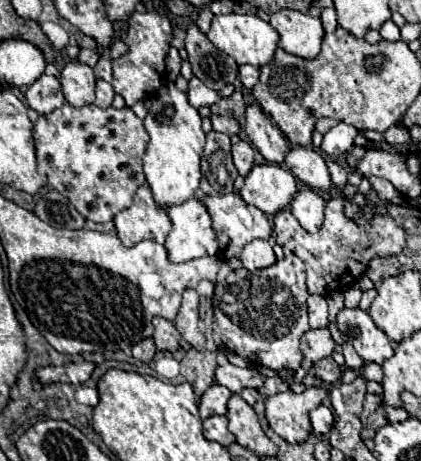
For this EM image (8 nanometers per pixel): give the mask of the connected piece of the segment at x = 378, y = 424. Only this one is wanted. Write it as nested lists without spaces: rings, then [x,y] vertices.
[[[367,393],[365,397],[365,405],[363,405],[363,413],[361,413],[361,439],[371,439],[377,429],[381,429],[387,423],[387,417],[381,409],[381,397],[379,395],[371,395]]]

